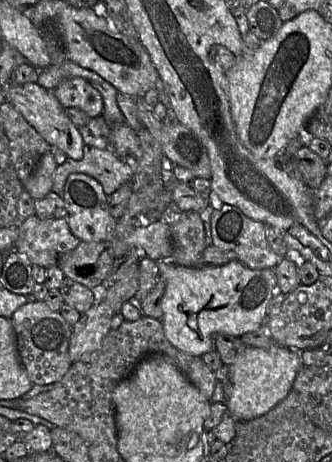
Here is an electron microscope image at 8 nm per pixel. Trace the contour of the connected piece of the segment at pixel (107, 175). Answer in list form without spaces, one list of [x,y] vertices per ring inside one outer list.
[[[84,145],[81,160],[69,158],[64,164],[58,165],[53,177],[52,191],[62,197],[64,185],[69,175],[82,173],[95,178],[109,197],[122,185],[130,184],[135,174],[132,159],[125,160],[111,148],[98,149]]]

